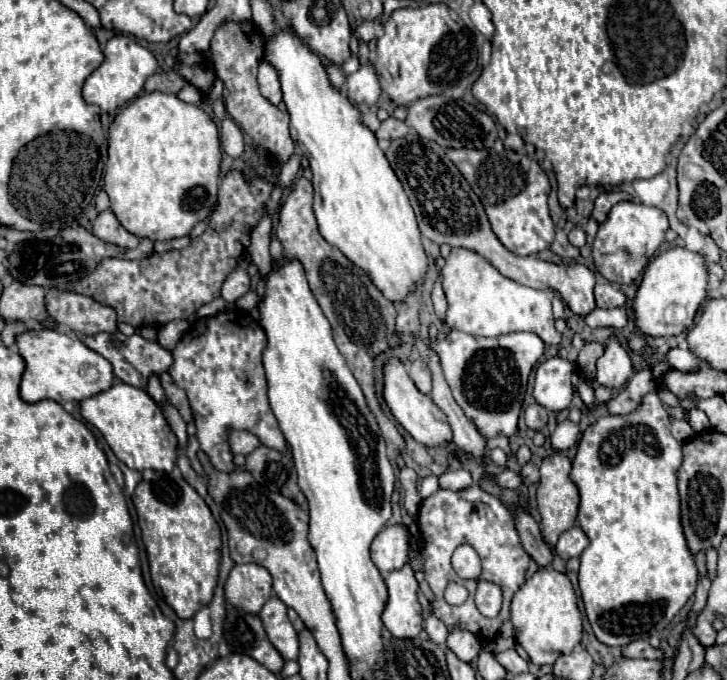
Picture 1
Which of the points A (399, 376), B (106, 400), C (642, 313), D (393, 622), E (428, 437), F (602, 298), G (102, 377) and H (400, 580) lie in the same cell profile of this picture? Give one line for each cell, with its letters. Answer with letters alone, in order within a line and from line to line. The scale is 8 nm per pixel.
A E
B
C
D H
F
G

